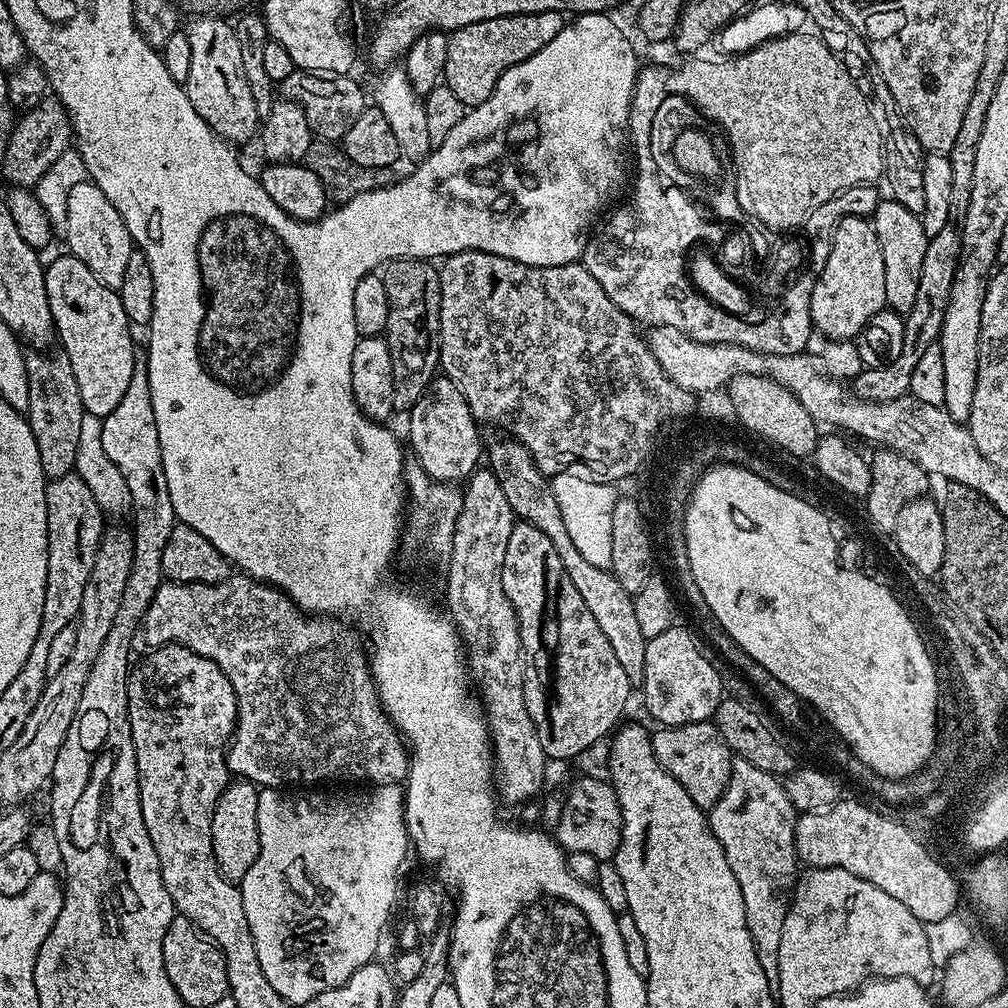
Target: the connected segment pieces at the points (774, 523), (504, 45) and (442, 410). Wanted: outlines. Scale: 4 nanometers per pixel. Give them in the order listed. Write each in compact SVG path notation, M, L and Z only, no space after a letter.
M717 463L709 467L694 486L685 510L683 523L686 554L689 556L694 582L705 598L711 618L720 624L721 630L746 655L754 658L754 662L766 666L766 670L770 670L778 682L794 690L794 694L798 694L805 704L815 709L819 719L823 723L825 720L844 739L841 741L851 748L852 753L878 777L899 780L901 772L919 773L931 758L928 748L932 748L932 704L936 704L936 684L932 684L932 664L928 664L928 656L924 656L924 648L920 648L920 640L916 640L912 624L904 620L904 612L900 612L896 600L892 600L884 588L876 588L876 584L868 584L868 580L860 580L860 576L836 572L836 564L832 564L832 540L828 540L828 524L824 524L824 510L815 508L810 501L803 500L802 495L788 492L771 479L763 480L751 470L751 467L733 463Z
M543 12L542 14L522 14L506 18L490 18L486 22L474 22L470 26L462 26L448 37L446 50L446 66L443 83L448 85L454 94L464 103L465 109L478 106L490 98L490 94L498 86L498 78L510 70L510 66L518 66L518 62L526 62L538 50L554 38L566 23L559 12Z
M447 378L433 379L428 389L418 398L411 412L407 413L408 440L415 463L430 474L430 478L445 482L464 482L476 471L482 460L482 440L478 421L472 417L466 398Z

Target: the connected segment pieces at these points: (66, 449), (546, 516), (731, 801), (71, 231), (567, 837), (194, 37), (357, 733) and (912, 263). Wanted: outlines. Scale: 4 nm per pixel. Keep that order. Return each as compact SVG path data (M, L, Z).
M32 350L24 357L30 382L30 402L26 415L30 430L34 430L34 438L38 442L38 458L42 458L42 470L48 480L62 478L62 474L75 469L75 455L78 452L81 423L85 414L82 406L82 394L78 394L78 378L74 378L74 370L70 366L68 356L63 350L52 351Z
M496 434L492 441L486 444L486 464L498 478L502 486L502 494L506 494L506 502L510 502L513 517L538 526L550 542L554 542L554 550L558 550L558 558L562 558L562 566L566 566L566 574L570 574L570 582L574 582L574 590L582 594L582 602L590 606L590 614L594 614L594 622L602 634L606 634L606 642L614 649L618 662L626 678L634 686L643 685L646 670L646 646L648 639L638 627L638 617L634 615L634 596L627 592L614 578L607 568L594 566L587 558L582 558L578 546L570 542L570 533L566 531L566 522L562 522L562 510L558 510L558 498L554 498L552 481L538 470L530 450L518 443L513 436Z
M739 758L733 759L732 773L730 774L730 782L726 786L726 790L722 794L722 798L718 798L718 802L714 807L707 809L708 825L712 827L714 838L718 838L718 842L724 847L726 854L726 862L730 862L730 870L734 870L734 878L738 878L738 886L742 886L742 902L746 906L746 926L750 930L750 938L754 942L754 950L758 954L758 962L762 965L762 974L766 974L766 982L770 986L773 994L778 993L778 946L782 942L782 925L786 923L786 914L788 906L792 903L792 894L798 879L798 857L796 855L796 818L797 810L790 802L790 798L784 793L784 785L771 772L766 770L758 770L758 766L754 766L750 762Z
M87 178L70 190L62 236L68 239L67 251L86 262L86 266L94 270L94 278L98 278L98 282L117 290L122 286L122 277L126 275L126 266L134 250L132 235L130 230L126 230L126 222L122 222L122 214L118 214L114 202L110 202L110 198L106 198L106 194L102 194L102 190Z
M581 775L573 788L567 789L561 822L554 831L554 839L565 853L577 852L577 857L593 861L611 861L622 842L622 810L616 792L607 779L595 780Z
M200 14L192 21L187 21L186 31L190 38L190 74L188 75L188 83L186 85L186 91L190 98L190 106L194 106L194 110L198 110L198 114L202 114L202 118L210 126L210 130L214 130L223 140L227 140L229 144L233 146L241 146L247 140L255 141L258 136L258 129L262 123L262 114L258 110L258 106L254 106L254 94L250 90L250 82L246 82L246 70L242 68L242 50L238 46L238 38L236 37L236 29L231 23L227 24L227 19L221 18L216 14Z
M243 574L227 576L217 584L177 584L175 582L161 584L158 594L154 594L154 602L150 602L146 610L142 625L142 640L144 636L148 646L181 644L202 654L204 658L210 658L220 667L222 674L230 678L230 686L234 686L238 710L236 711L236 731L232 733L232 739L226 749L228 771L237 777L252 781L260 788L278 789L283 789L285 786L304 786L300 784L320 784L323 780L340 780L343 776L353 776L356 780L369 780L369 785L372 786L400 784L407 777L410 753L400 733L388 719L384 707L380 704L376 683L372 681L369 653L363 643L360 645L356 641L355 635L357 636L357 633L347 623L331 616L306 613L289 598L288 593L280 591L279 588L273 588L271 584L255 580L253 576Z
M881 199L872 211L872 228L878 234L878 246L882 246L882 266L886 266L886 305L891 311L907 314L914 306L918 291L918 277L922 275L922 258L926 255L928 235L917 213L906 210L896 200Z

